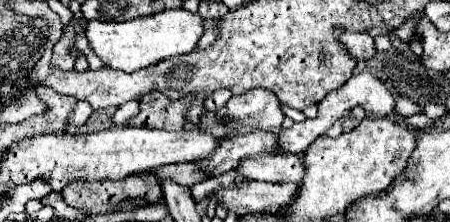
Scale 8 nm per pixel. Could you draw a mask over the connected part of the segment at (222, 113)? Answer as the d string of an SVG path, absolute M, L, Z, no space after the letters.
M250 90L242 96L232 96L228 100L226 106L222 106L218 112L206 112L206 116L198 122L198 126L214 136L220 138L230 138L234 134L238 134L238 130L242 128L260 128L260 130L268 130L268 132L278 132L284 120L284 112L282 106L278 102L278 98L274 96L274 92L268 90Z

